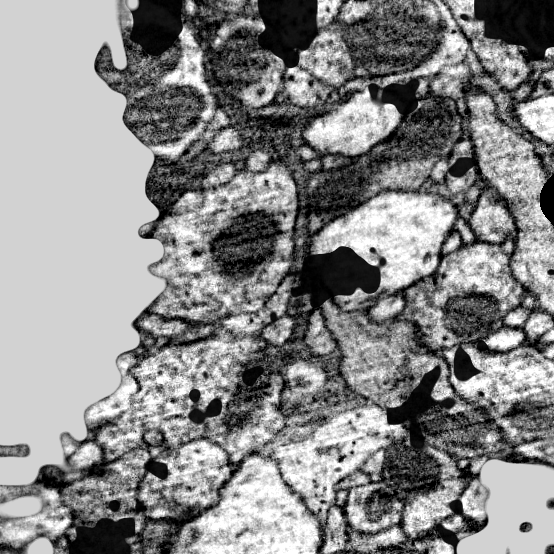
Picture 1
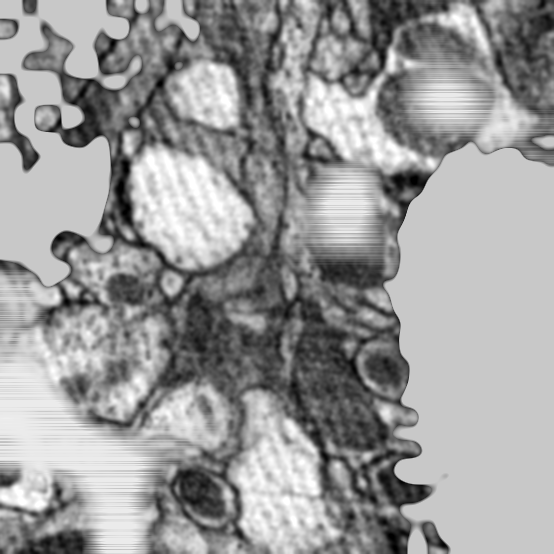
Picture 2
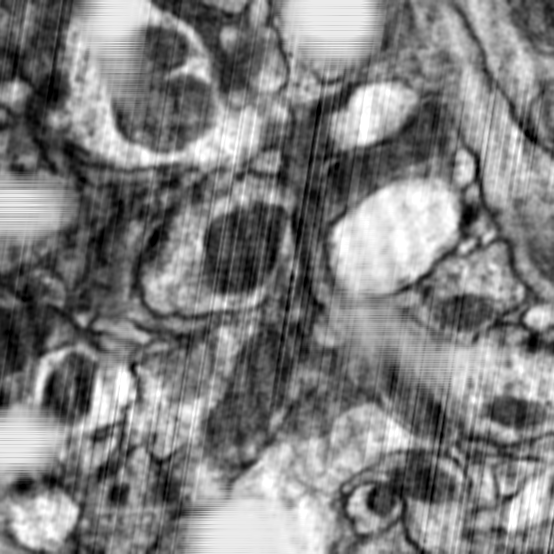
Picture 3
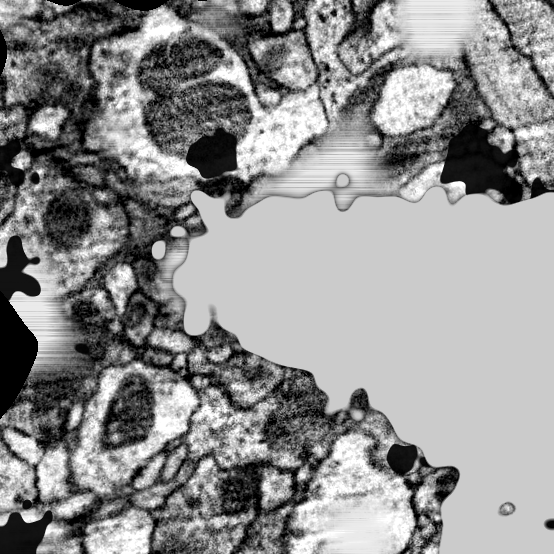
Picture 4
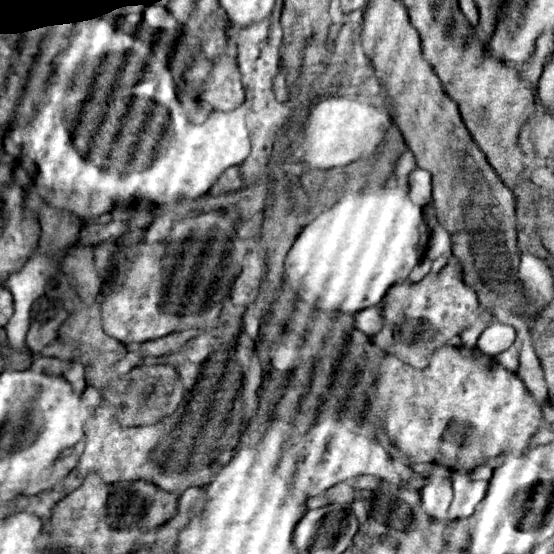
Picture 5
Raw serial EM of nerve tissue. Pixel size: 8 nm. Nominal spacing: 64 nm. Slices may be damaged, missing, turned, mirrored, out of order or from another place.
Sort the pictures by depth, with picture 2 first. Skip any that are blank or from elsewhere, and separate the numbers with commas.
2, 5, 4, 3, 1

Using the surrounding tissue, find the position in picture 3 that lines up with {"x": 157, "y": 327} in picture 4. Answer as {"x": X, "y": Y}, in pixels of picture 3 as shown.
{"x": 104, "y": 313}

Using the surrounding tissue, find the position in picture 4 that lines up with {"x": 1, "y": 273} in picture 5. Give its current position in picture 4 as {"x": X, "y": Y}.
{"x": 93, "y": 271}

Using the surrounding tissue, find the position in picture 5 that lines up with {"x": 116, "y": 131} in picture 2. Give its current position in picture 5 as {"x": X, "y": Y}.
{"x": 435, "y": 172}

